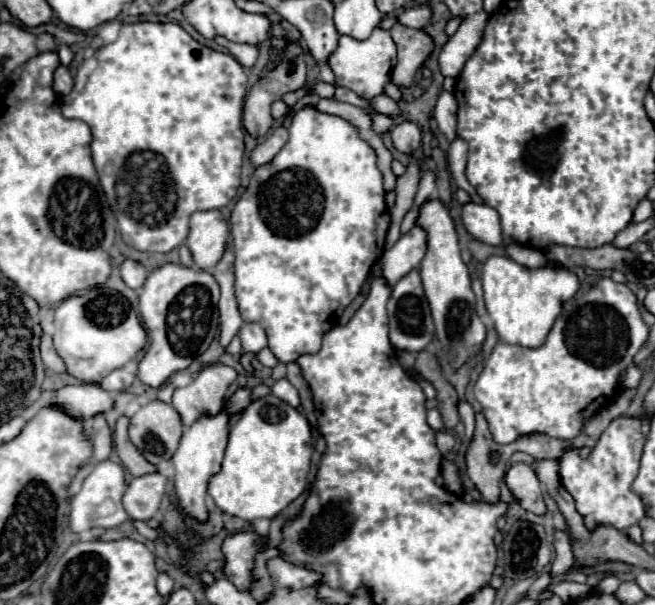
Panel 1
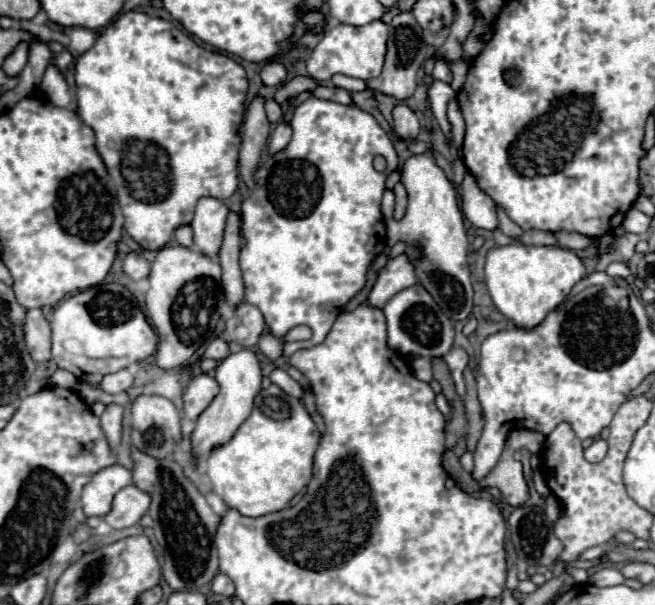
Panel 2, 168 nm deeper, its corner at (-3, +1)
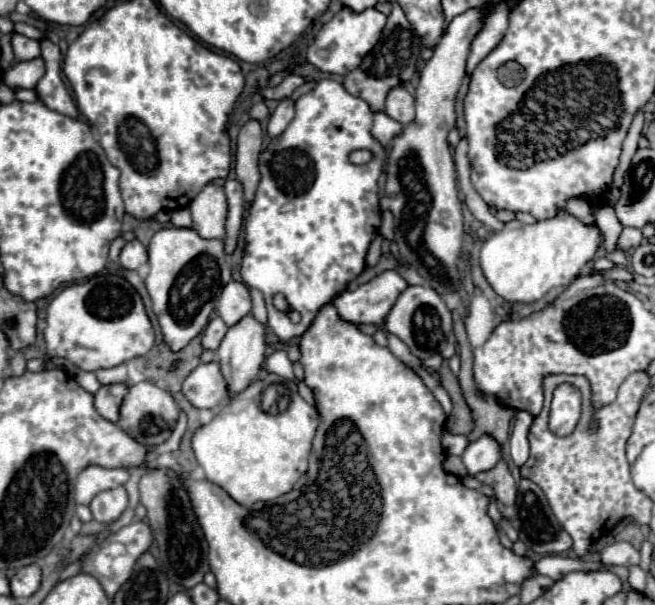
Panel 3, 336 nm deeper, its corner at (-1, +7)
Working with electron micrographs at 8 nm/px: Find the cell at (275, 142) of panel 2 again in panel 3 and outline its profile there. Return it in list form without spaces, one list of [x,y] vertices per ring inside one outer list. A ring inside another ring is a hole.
[[[284,98],[280,100],[278,108],[272,112],[270,120],[268,120],[268,136],[280,136],[286,130],[286,124],[290,124],[290,120],[294,118],[294,100],[292,98]]]

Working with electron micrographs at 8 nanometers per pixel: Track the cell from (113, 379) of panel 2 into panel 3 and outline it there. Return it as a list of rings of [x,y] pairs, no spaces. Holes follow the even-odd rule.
[[[126,364],[114,366],[114,368],[106,368],[106,370],[98,370],[96,378],[100,384],[118,384],[126,380]]]

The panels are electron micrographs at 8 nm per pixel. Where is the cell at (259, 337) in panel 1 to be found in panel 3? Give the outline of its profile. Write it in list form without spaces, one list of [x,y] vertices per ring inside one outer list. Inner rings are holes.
[[[230,282],[224,286],[224,290],[218,298],[216,310],[228,326],[236,324],[242,316],[246,316],[250,312],[250,308],[252,308],[252,304],[250,304],[250,292],[248,292],[246,284]]]

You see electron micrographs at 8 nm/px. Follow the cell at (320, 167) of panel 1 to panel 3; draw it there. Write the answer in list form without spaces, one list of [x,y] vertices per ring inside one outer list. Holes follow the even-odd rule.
[[[320,80],[314,90],[296,100],[296,116],[288,128],[272,138],[268,148],[260,154],[260,184],[254,204],[246,218],[246,252],[242,258],[242,280],[250,288],[258,288],[264,294],[268,308],[268,328],[282,340],[298,340],[316,318],[318,310],[338,296],[362,270],[364,258],[372,238],[380,228],[378,208],[378,176],[382,172],[386,154],[384,148],[372,138],[372,120],[368,104],[348,94],[340,82]],[[366,148],[372,152],[368,164],[356,166],[348,160],[352,150]],[[282,292],[292,310],[300,312],[300,322],[294,324],[284,312],[278,312],[272,304],[272,296]]]

